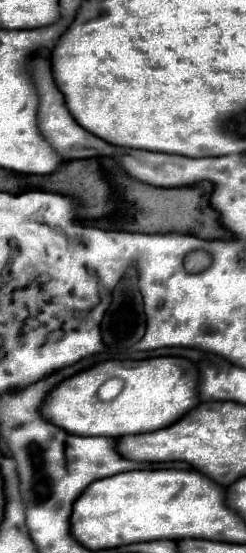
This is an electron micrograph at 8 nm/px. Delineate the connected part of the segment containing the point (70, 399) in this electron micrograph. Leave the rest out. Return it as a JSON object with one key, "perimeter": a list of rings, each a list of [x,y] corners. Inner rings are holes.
{"perimeter":[[[182,357],[104,361],[64,379],[42,403],[42,417],[74,435],[122,437],[164,429],[198,405],[196,365]]]}

